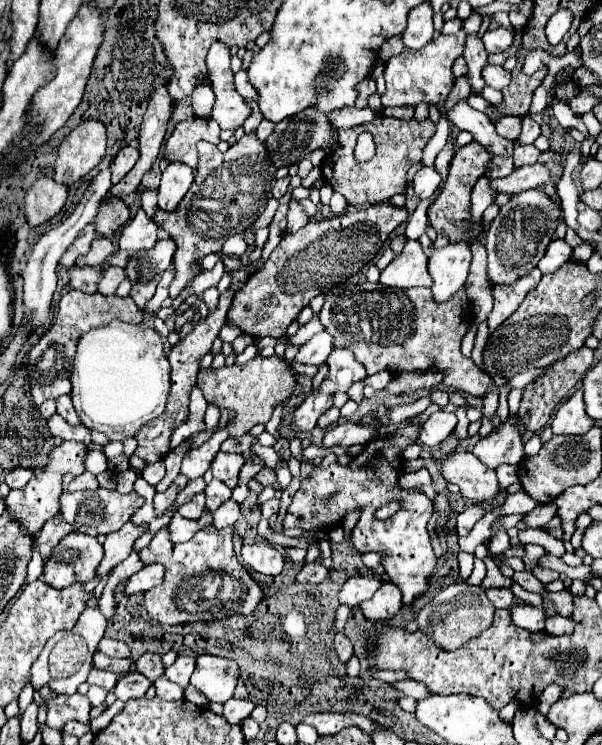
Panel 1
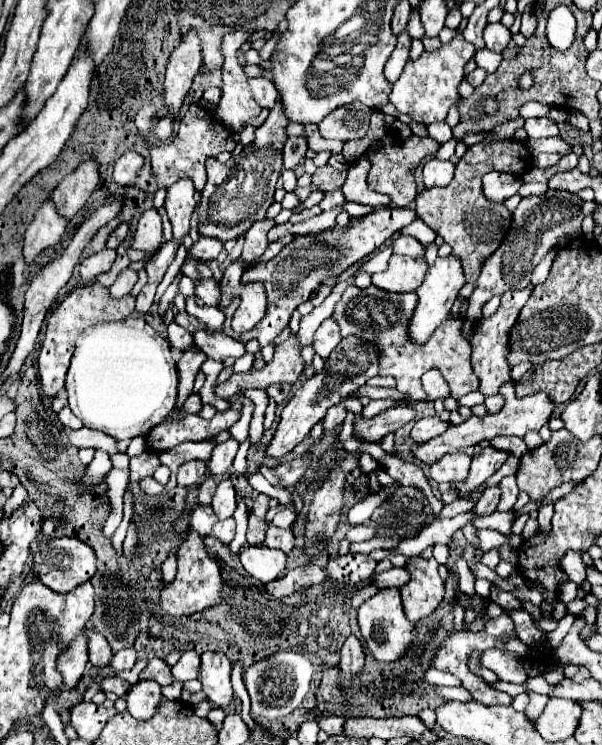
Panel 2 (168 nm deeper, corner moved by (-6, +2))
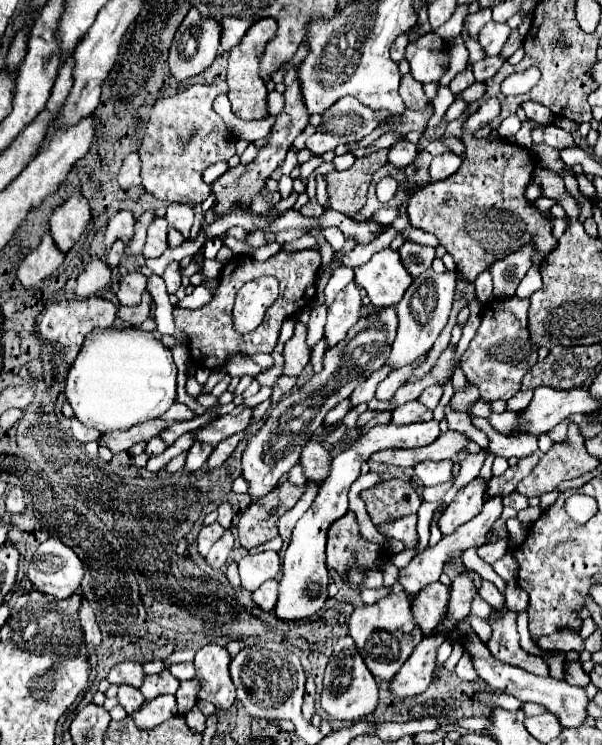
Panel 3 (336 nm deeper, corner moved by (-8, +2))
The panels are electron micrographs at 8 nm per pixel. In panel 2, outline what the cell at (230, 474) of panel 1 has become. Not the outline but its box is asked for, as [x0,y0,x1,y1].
[208,439,238,475]

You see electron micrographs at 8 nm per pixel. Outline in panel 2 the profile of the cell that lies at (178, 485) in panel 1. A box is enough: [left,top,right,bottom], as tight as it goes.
[176,459,206,487]

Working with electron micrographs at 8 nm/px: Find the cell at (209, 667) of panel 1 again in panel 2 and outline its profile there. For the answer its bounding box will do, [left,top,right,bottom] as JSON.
[198,651,234,707]

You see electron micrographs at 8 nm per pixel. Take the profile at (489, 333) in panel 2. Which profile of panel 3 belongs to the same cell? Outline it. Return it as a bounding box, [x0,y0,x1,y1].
[460,297,536,401]

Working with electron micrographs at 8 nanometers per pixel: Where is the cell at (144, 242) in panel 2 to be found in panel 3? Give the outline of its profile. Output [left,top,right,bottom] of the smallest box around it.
[142,219,168,257]

